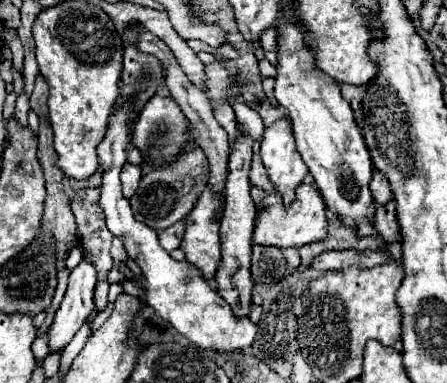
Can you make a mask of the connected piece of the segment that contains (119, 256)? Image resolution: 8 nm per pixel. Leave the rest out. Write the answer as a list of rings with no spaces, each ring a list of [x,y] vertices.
[[[114,237],[110,249],[110,253],[114,261],[118,261],[118,266],[120,263],[125,263],[128,259],[128,255],[125,251],[124,245],[120,242],[120,239]]]

